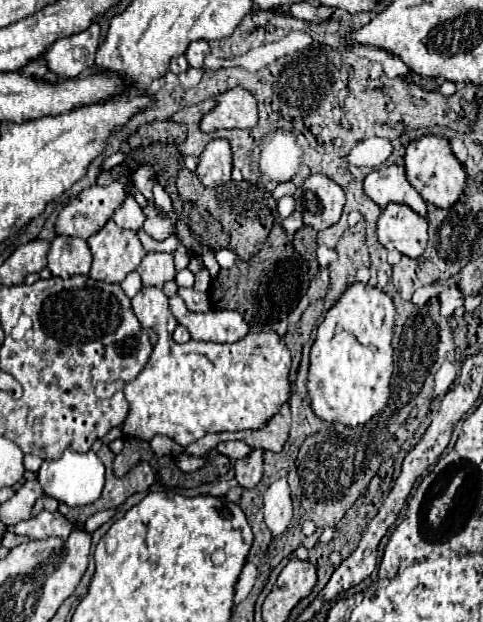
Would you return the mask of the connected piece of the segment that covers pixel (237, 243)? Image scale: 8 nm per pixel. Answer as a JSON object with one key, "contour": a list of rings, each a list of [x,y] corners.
{"contour":[[[183,168],[177,176],[177,192],[185,202],[191,202],[191,204],[207,210],[213,218],[217,218],[223,224],[223,230],[231,238],[229,250],[233,250],[237,254],[237,258],[241,258],[241,260],[253,258],[255,252],[259,252],[259,248],[265,244],[265,240],[273,228],[275,214],[277,214],[277,202],[275,202],[273,194],[259,184],[251,184],[245,180],[243,182],[229,180],[227,184],[207,188],[197,180],[195,172],[189,172]]]}

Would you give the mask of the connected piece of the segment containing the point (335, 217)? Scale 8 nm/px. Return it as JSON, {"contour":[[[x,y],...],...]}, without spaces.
{"contour":[[[325,174],[309,176],[293,194],[297,212],[303,214],[303,222],[315,230],[325,230],[339,222],[345,204],[345,192]]]}

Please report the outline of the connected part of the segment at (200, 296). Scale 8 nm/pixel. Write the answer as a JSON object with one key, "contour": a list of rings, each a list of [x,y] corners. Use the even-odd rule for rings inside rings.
{"contour":[[[179,288],[177,294],[185,300],[185,304],[187,304],[187,308],[191,312],[207,312],[209,310],[209,296],[207,296],[207,292],[197,292],[193,288]]]}

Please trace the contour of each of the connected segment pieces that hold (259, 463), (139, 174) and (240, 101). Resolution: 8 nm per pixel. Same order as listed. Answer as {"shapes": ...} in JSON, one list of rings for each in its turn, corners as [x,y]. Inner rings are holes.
{"shapes":[[[[253,450],[249,458],[235,462],[235,480],[239,486],[253,490],[263,476],[263,450]]],[[[143,166],[143,168],[139,168],[135,174],[133,174],[133,178],[131,178],[131,182],[143,192],[143,196],[151,202],[151,196],[153,196],[153,192],[151,192],[151,188],[153,188],[153,176],[151,176],[151,168],[147,168],[147,166]]],[[[233,88],[215,98],[215,108],[209,110],[201,122],[201,132],[251,128],[257,124],[257,102],[245,88]]]]}

